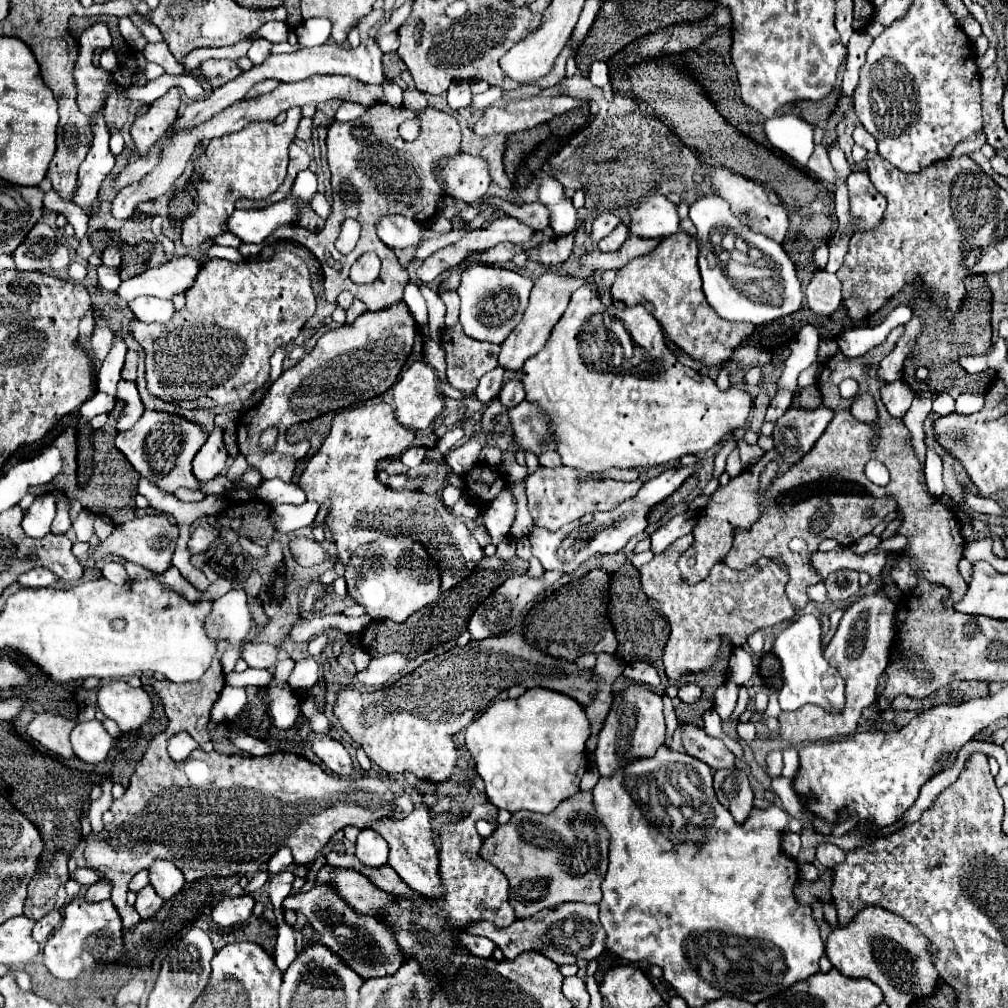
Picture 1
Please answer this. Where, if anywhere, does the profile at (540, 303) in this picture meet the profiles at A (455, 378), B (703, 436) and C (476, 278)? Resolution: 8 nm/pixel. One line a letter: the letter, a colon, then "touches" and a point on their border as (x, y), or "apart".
A: touches (497, 355)
B: touches (555, 324)
C: touches (523, 313)

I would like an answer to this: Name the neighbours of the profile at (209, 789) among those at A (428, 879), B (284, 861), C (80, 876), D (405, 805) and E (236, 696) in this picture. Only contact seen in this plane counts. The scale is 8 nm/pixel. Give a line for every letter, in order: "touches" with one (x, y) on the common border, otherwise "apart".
A: touches (379, 820)
B: touches (279, 850)
C: touches (94, 869)
D: touches (394, 807)
E: touches (214, 702)

